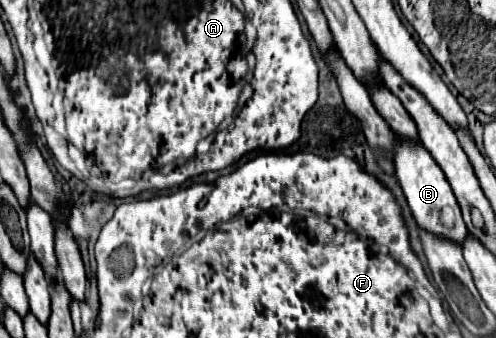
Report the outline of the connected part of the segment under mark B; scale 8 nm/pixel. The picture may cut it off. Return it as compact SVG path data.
M397 135L397 141L401 141L401 145L397 147L397 161L393 161L395 175L403 187L405 201L407 201L415 221L419 223L419 227L423 227L435 235L445 235L445 237L451 237L457 243L461 243L467 235L467 227L463 223L459 205L455 201L455 195L451 191L441 167L433 161L429 151L421 143L409 141L407 137L401 137L401 135Z

